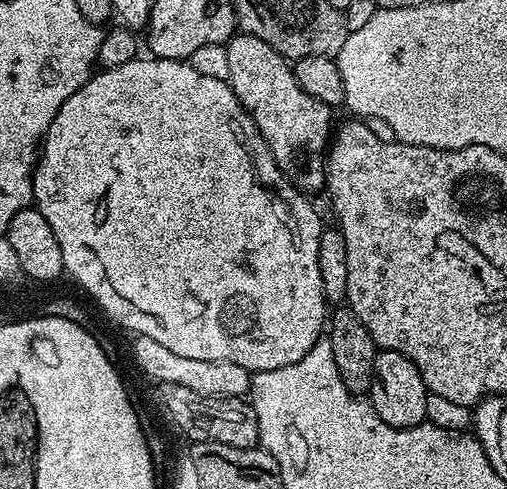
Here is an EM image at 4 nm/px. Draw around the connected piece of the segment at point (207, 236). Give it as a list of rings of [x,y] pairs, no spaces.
[[[139,56],[134,58],[128,64],[120,64],[116,68],[107,70],[99,69],[91,78],[83,84],[56,112],[52,124],[48,128],[46,137],[40,146],[40,153],[36,159],[34,168],[34,200],[33,205],[48,220],[52,228],[52,233],[56,236],[56,244],[60,244],[60,256],[64,256],[64,271],[67,275],[71,274],[88,293],[94,297],[94,302],[115,322],[118,326],[123,326],[126,330],[131,330],[131,335],[137,336],[143,334],[148,336],[148,340],[156,340],[159,344],[164,344],[164,348],[176,352],[176,356],[184,356],[188,360],[228,360],[228,364],[240,364],[240,368],[257,372],[260,370],[271,370],[272,368],[284,368],[300,361],[312,344],[318,338],[323,337],[324,327],[328,322],[328,303],[326,300],[324,288],[321,284],[320,260],[320,238],[324,229],[324,223],[318,219],[318,214],[314,211],[314,206],[309,202],[307,195],[293,186],[285,176],[282,175],[282,169],[276,164],[268,144],[258,133],[256,124],[251,120],[250,113],[244,109],[238,102],[238,97],[234,94],[234,89],[230,87],[229,81],[221,82],[212,80],[212,76],[204,76],[201,72],[196,72],[196,68],[190,66],[189,61],[168,60],[167,58],[155,58],[153,56]]]

